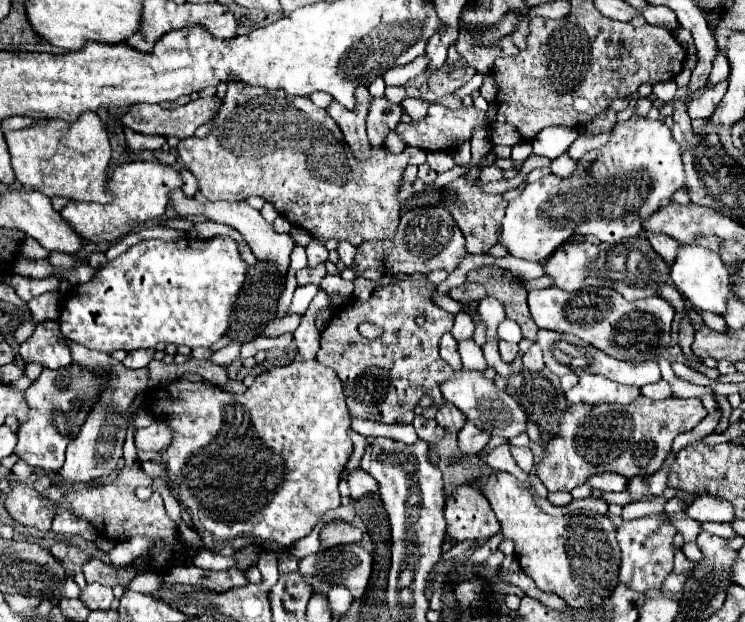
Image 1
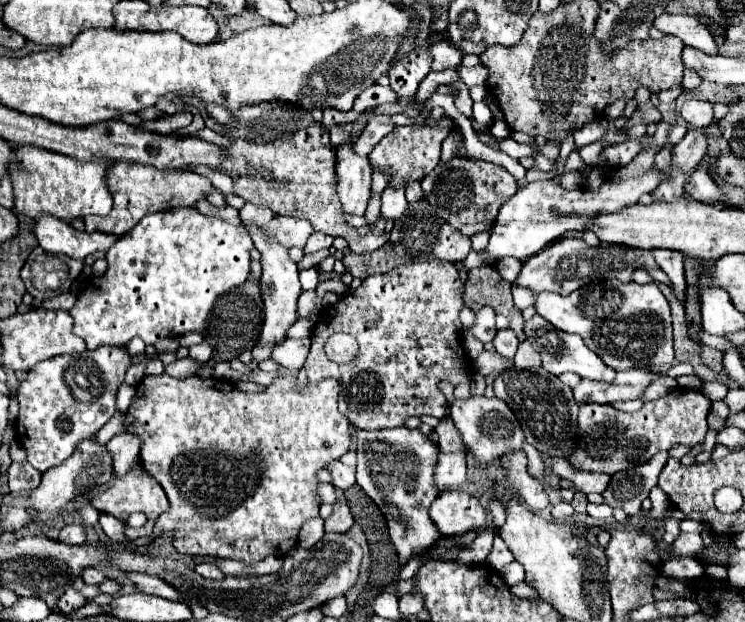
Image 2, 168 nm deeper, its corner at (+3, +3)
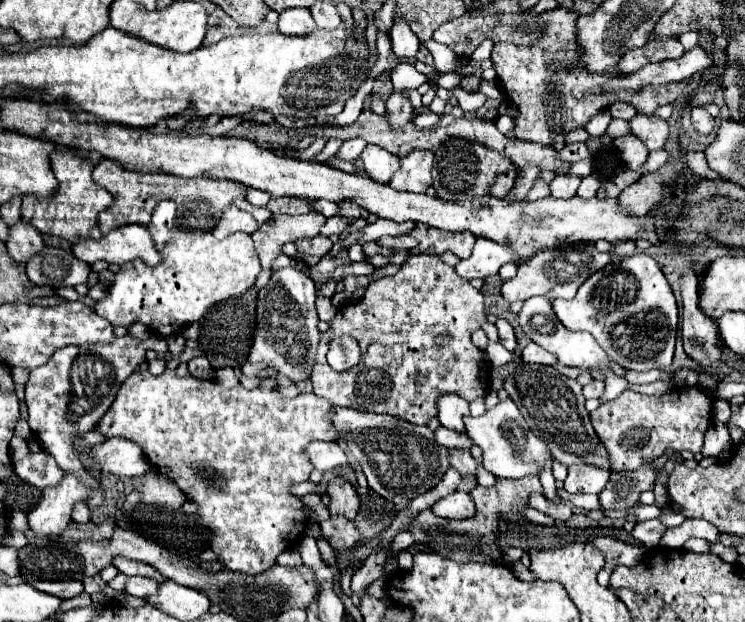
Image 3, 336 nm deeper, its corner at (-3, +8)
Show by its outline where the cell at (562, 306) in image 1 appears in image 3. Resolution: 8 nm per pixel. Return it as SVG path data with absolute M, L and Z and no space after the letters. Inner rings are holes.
M638 252L592 274L574 300L552 300L558 320L570 330L590 332L604 352L626 370L668 370L674 356L678 306L668 280L650 254Z

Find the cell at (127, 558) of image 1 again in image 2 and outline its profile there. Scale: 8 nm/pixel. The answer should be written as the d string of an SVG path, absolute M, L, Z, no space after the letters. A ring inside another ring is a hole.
M166 373L158 377L144 377L136 387L136 397L132 405L126 411L126 419L130 421L128 429L142 429L142 467L162 485L162 489L168 495L170 509L164 513L154 529L154 537L162 533L172 533L172 545L178 553L186 555L208 555L208 557L224 557L224 559L236 559L244 565L256 565L268 555L284 557L286 551L294 549L298 545L298 531L300 527L312 519L318 517L320 497L316 495L316 471L326 467L330 461L340 459L348 447L350 447L350 421L338 411L338 393L340 385L334 379L320 381L318 385L306 385L304 389L296 389L296 377L294 375L278 375L278 379L266 387L262 393L244 393L234 383L222 381L222 379L202 379L198 375L186 377L186 379L174 379Z

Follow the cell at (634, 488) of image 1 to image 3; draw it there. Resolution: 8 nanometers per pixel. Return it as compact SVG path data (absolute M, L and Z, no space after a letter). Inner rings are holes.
M652 462L644 464L636 472L612 472L606 488L598 494L604 510L628 510L632 508L640 494L654 488L658 478L658 468Z

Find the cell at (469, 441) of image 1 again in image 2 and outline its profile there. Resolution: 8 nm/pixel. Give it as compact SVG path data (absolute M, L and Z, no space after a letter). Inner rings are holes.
M440 453L434 471L434 487L442 493L462 485L464 481L466 481L466 453L456 453L456 455Z

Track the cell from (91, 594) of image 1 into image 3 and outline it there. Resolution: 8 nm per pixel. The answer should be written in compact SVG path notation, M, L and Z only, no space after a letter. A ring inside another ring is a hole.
M142 576L128 578L126 580L126 588L124 588L126 594L138 596L138 598L146 598L150 594L156 594L156 590L158 590L158 582L150 580L150 578L142 578Z

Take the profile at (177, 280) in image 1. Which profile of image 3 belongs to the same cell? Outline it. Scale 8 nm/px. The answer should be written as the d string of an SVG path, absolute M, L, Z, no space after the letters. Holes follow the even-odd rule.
M162 200L152 214L152 220L148 224L148 232L156 244L156 248L160 248L160 264L158 266L148 266L144 264L144 260L132 260L128 264L122 264L120 270L114 274L114 282L108 288L108 294L96 302L94 312L102 318L106 318L114 328L122 326L122 328L130 328L136 322L142 322L144 326L152 328L158 334L174 334L178 332L184 324L192 324L198 322L206 310L216 304L222 302L226 298L234 298L244 294L256 280L258 272L262 270L254 242L250 238L250 234L246 232L236 232L230 234L222 240L218 240L210 230L180 230L176 226L176 204L172 200Z

